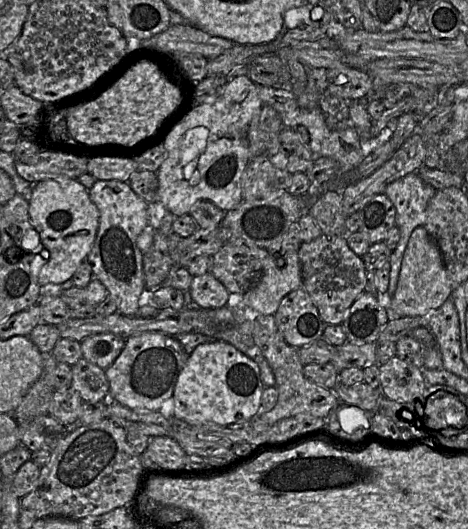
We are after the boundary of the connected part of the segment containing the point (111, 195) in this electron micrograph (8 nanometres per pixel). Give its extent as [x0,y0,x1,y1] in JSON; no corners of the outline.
[87,179,156,316]

